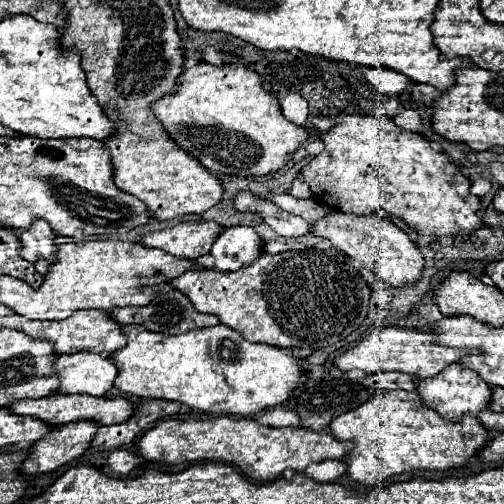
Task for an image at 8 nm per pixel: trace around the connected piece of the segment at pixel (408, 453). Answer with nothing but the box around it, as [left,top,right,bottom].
[330,390,488,486]

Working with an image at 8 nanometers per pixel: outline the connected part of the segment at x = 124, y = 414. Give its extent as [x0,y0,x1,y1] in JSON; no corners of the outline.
[10,394,136,426]

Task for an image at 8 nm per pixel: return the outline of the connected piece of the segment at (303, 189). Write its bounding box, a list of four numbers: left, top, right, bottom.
[290,180,312,198]

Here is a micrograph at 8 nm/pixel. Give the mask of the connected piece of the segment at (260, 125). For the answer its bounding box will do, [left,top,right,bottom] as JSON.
[152,62,310,178]

